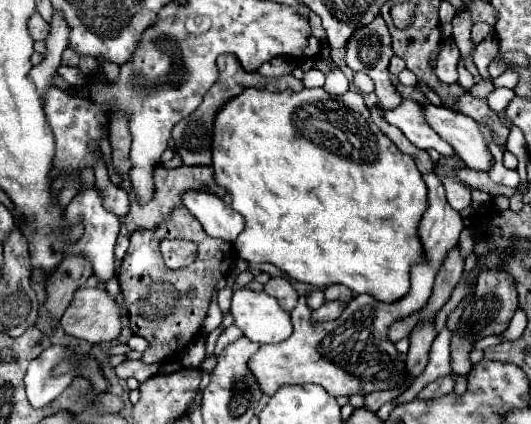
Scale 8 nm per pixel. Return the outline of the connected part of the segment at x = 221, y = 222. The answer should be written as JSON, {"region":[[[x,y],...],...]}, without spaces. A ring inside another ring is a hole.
{"region":[[[188,190],[184,194],[184,206],[212,238],[234,242],[244,230],[244,218],[232,210],[230,204],[224,204],[222,198],[210,192]]]}

